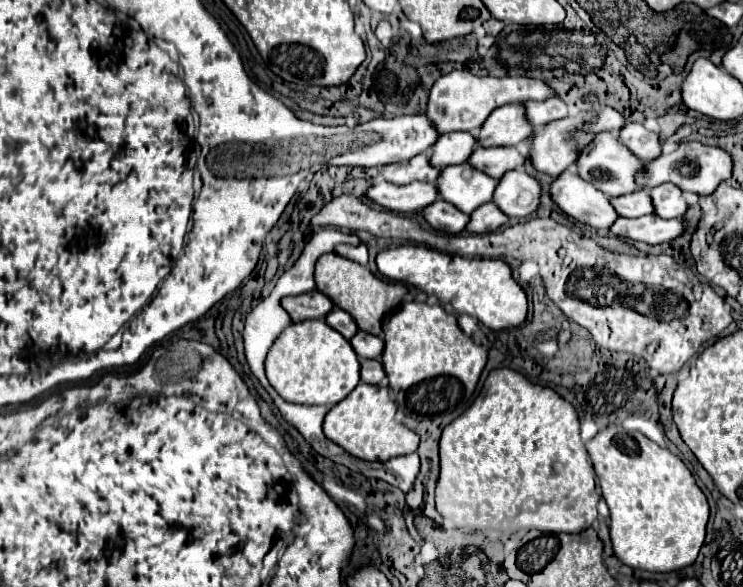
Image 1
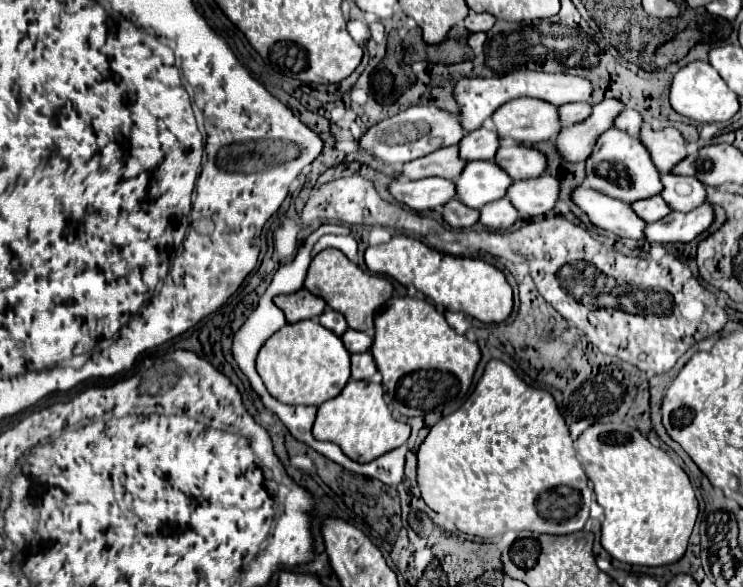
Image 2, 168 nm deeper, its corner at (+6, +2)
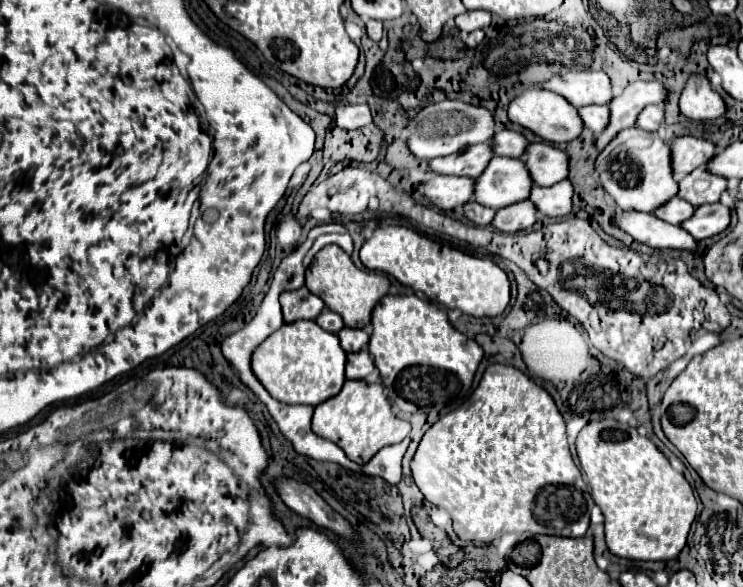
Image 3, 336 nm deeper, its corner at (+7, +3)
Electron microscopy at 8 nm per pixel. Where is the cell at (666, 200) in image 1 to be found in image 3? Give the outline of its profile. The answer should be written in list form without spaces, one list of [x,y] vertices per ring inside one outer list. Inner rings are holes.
[[[706,166],[696,168],[692,174],[680,180],[680,192],[678,196],[688,200],[692,206],[702,204],[714,204],[720,200],[720,194],[726,190],[726,178],[710,174]]]

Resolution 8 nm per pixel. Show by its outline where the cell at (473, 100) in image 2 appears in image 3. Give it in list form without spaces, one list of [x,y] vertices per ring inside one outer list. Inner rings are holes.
[[[568,72],[564,76],[554,76],[552,80],[544,82],[542,88],[562,94],[574,106],[590,106],[590,104],[608,104],[612,94],[612,84],[606,72]]]

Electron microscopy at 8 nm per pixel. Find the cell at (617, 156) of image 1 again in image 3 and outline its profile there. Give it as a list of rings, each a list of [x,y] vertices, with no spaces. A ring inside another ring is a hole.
[[[628,128],[622,130],[598,156],[596,160],[596,170],[600,170],[600,182],[604,190],[614,198],[614,202],[622,210],[638,210],[646,214],[654,214],[656,208],[664,206],[664,202],[670,202],[678,194],[678,182],[672,178],[672,150],[670,146],[656,134],[656,132],[646,132],[642,128]]]

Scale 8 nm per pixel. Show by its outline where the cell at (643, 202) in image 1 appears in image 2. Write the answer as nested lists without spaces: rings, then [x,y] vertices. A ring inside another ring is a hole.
[[[655,195],[653,199],[641,199],[637,203],[631,203],[633,205],[633,211],[637,215],[641,215],[641,219],[645,219],[647,223],[649,221],[657,221],[661,217],[665,217],[671,209],[667,207],[667,203],[661,199],[661,195]]]

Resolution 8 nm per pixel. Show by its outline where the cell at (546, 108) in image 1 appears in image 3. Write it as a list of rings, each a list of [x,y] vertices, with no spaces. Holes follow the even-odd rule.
[[[584,106],[578,108],[578,112],[580,118],[584,120],[584,126],[596,134],[604,132],[604,126],[608,126],[608,114],[610,114],[608,106]]]

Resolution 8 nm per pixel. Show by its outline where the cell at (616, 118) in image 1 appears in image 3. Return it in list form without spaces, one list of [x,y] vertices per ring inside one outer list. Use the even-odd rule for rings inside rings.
[[[646,106],[646,108],[640,112],[636,126],[654,132],[654,130],[660,128],[662,120],[664,120],[664,106]]]

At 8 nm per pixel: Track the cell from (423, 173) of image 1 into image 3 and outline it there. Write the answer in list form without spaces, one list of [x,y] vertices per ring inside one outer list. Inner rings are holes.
[[[476,144],[476,146],[470,146],[462,154],[452,154],[452,156],[430,160],[430,170],[438,172],[438,174],[478,178],[482,174],[484,166],[488,166],[492,156],[494,156],[494,152],[492,152],[490,144]]]

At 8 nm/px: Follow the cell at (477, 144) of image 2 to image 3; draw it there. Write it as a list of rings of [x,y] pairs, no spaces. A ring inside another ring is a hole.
[[[498,130],[492,140],[492,150],[496,156],[522,158],[526,154],[526,148],[528,148],[526,136],[514,130]]]

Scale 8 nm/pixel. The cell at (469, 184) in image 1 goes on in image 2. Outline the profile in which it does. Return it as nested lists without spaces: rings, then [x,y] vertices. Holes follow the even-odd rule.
[[[469,161],[465,171],[455,179],[457,197],[473,209],[481,209],[483,205],[501,199],[511,183],[513,179],[493,161]]]

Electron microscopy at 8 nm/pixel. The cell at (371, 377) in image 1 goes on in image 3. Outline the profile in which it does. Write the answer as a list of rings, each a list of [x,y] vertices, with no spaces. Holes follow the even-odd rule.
[[[366,348],[346,356],[346,378],[366,378],[370,372],[374,372],[374,362]]]

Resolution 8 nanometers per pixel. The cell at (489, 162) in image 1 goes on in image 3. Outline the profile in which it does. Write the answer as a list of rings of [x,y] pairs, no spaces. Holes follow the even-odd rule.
[[[548,142],[532,144],[524,162],[538,186],[554,186],[568,178],[568,154]]]

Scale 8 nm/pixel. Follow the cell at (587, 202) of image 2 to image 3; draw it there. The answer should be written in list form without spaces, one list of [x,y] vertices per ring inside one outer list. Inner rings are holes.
[[[622,212],[614,220],[624,232],[628,232],[636,242],[648,244],[652,248],[672,248],[698,252],[698,242],[684,232],[680,226],[672,226],[652,214],[642,212]]]

